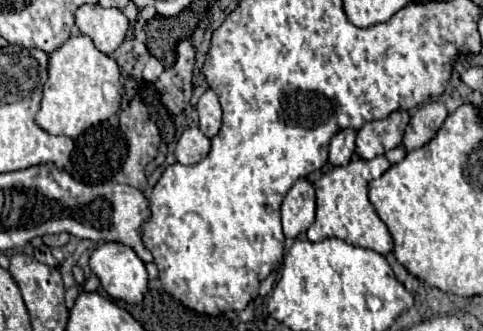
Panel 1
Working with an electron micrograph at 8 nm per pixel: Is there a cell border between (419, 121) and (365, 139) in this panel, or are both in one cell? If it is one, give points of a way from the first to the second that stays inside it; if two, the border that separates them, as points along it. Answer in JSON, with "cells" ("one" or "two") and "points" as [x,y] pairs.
{"cells":"two","points":[[402,145],[404,132],[406,131],[406,126],[408,126],[409,122],[410,112]]}

